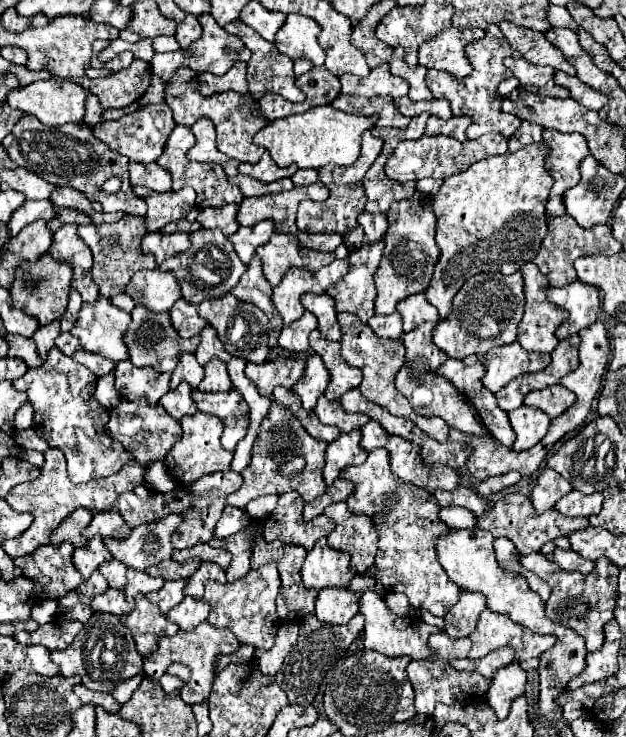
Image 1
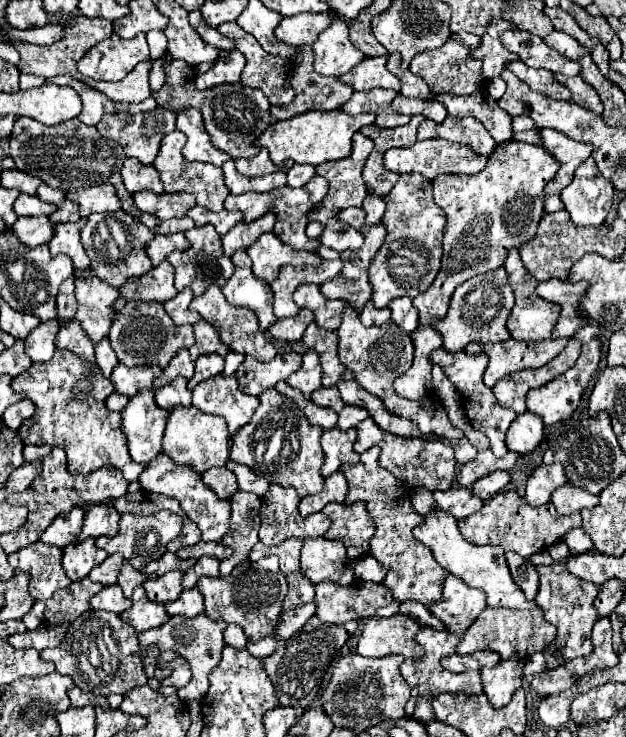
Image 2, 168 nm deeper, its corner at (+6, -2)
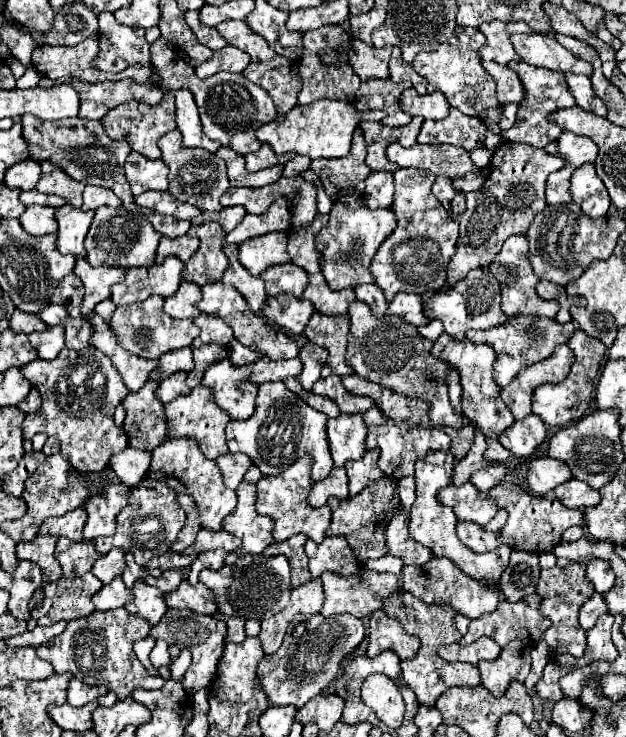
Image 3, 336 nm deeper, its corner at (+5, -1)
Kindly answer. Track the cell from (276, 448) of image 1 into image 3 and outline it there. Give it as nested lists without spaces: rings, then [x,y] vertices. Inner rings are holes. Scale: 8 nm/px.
[[[269,381],[259,385],[257,409],[251,415],[251,419],[231,421],[227,425],[227,443],[231,453],[247,453],[263,475],[283,473],[291,463],[295,463],[303,455],[313,455],[315,463],[313,463],[311,479],[313,483],[317,483],[325,479],[333,469],[325,423],[327,423],[327,415],[303,403],[303,399],[291,393],[283,381]],[[279,425],[287,425],[285,431],[279,431]],[[293,425],[303,425],[303,427],[293,427]]]

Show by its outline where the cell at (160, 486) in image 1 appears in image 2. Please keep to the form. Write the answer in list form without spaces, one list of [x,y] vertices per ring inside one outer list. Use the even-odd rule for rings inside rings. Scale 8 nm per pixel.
[[[56,348],[52,360],[38,364],[34,362],[26,372],[12,380],[12,390],[22,392],[36,406],[32,418],[24,420],[18,434],[24,444],[44,442],[50,446],[60,446],[68,454],[70,474],[90,474],[102,466],[118,468],[128,482],[138,480],[146,464],[130,460],[126,436],[120,430],[120,414],[108,412],[106,398],[114,392],[108,378],[102,376],[96,364],[84,362],[68,350]]]

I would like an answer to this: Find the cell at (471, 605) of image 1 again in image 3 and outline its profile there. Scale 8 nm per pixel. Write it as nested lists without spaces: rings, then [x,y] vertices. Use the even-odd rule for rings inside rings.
[[[433,557],[431,563],[425,563],[423,567],[405,565],[401,573],[403,573],[403,579],[401,579],[403,589],[407,589],[415,597],[423,599],[425,603],[449,603],[457,613],[461,613],[461,615],[465,615],[469,619],[477,619],[483,613],[495,611],[497,603],[501,601],[501,595],[499,595],[499,591],[495,587],[485,585],[479,579],[471,579],[459,567],[455,567],[455,563],[451,563],[449,559]]]

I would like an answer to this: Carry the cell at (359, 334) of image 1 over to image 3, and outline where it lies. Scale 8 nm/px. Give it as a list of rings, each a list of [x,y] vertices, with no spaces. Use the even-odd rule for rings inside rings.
[[[363,301],[351,303],[349,317],[351,317],[351,333],[347,347],[347,363],[353,367],[357,375],[381,387],[399,391],[407,397],[421,397],[423,401],[429,401],[431,403],[429,417],[435,425],[447,425],[453,429],[459,429],[463,425],[461,415],[457,415],[451,407],[449,391],[445,383],[453,367],[431,355],[433,341],[421,337],[415,325],[407,323],[405,319],[399,319],[397,315],[375,317],[367,307],[367,303]]]

